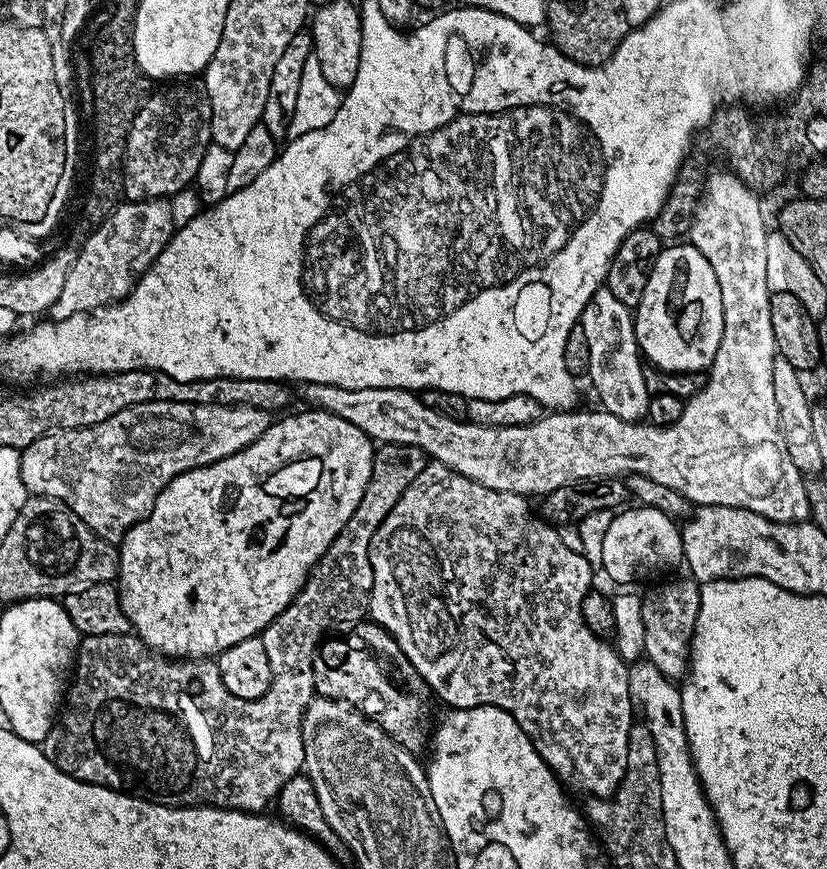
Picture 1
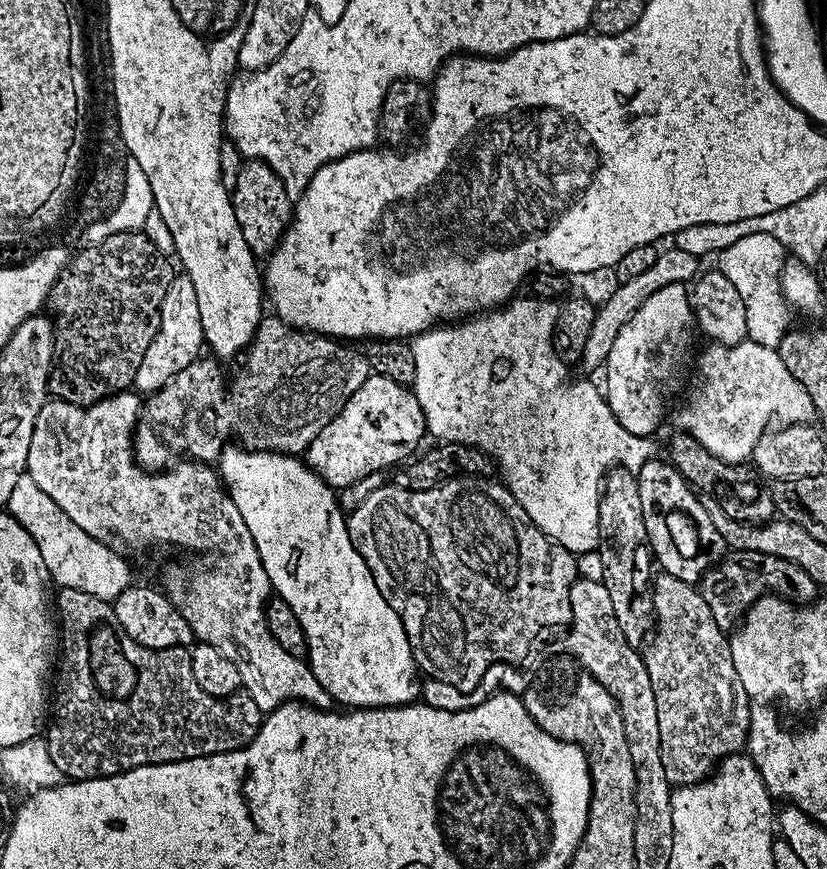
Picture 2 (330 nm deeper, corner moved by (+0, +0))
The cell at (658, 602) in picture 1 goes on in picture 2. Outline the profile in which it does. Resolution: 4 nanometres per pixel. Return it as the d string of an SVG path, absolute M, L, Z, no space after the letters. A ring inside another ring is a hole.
M661 571L652 581L652 601L654 631L647 641L648 652L643 653L643 658L658 706L662 770L666 770L666 778L673 786L696 784L707 780L721 760L737 755L747 745L750 715L736 712L738 685L728 636L725 629L714 622L714 614L710 614L710 606L706 606L706 598L702 598L699 587Z

